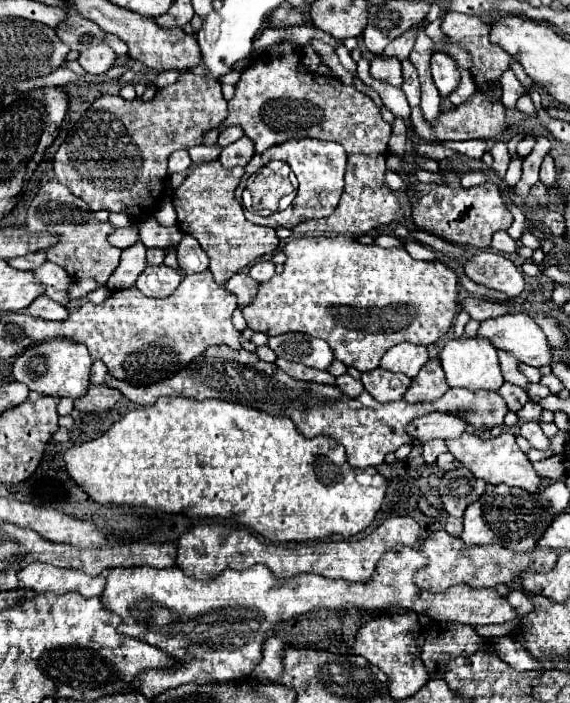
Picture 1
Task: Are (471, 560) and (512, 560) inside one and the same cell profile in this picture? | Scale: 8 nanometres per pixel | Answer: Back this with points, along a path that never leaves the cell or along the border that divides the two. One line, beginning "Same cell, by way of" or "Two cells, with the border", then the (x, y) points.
Same cell, by way of (491, 560)

